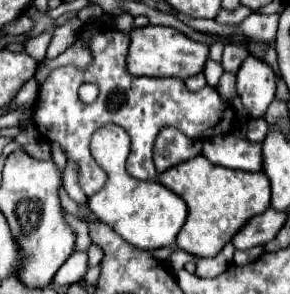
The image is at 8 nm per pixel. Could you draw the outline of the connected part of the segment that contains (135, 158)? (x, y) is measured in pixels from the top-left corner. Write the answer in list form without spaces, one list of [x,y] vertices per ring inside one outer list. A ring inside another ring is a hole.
[[[93,23],[85,25],[81,35],[87,39],[93,61],[85,69],[79,69],[75,65],[55,69],[47,77],[47,81],[41,85],[39,101],[33,111],[33,121],[39,133],[49,141],[57,141],[63,147],[63,151],[69,153],[69,143],[75,143],[75,141],[89,143],[91,133],[107,123],[121,125],[123,129],[127,129],[127,133],[133,133],[133,137],[147,133],[147,139],[137,137],[131,141],[127,173],[135,179],[151,181],[157,175],[152,157],[153,145],[163,127],[175,127],[191,139],[215,137],[231,129],[233,111],[213,87],[203,87],[201,91],[191,93],[185,87],[185,83],[181,83],[179,79],[133,77],[125,69],[125,53],[129,51],[129,35],[117,29],[95,31]],[[85,81],[97,83],[101,91],[99,99],[89,105],[81,103],[77,97],[77,89]]]

